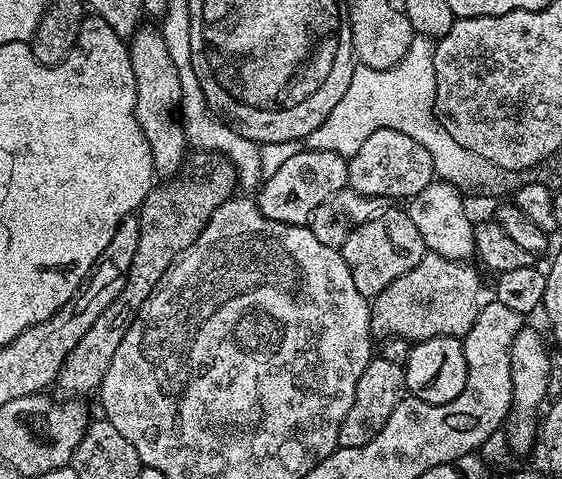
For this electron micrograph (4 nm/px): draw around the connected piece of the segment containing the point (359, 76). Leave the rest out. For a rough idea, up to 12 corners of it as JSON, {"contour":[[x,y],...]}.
{"contour":[[434,40],[391,69],[354,66],[349,155],[379,129],[431,153],[434,176],[467,193],[527,181],[463,149],[434,111]]}

